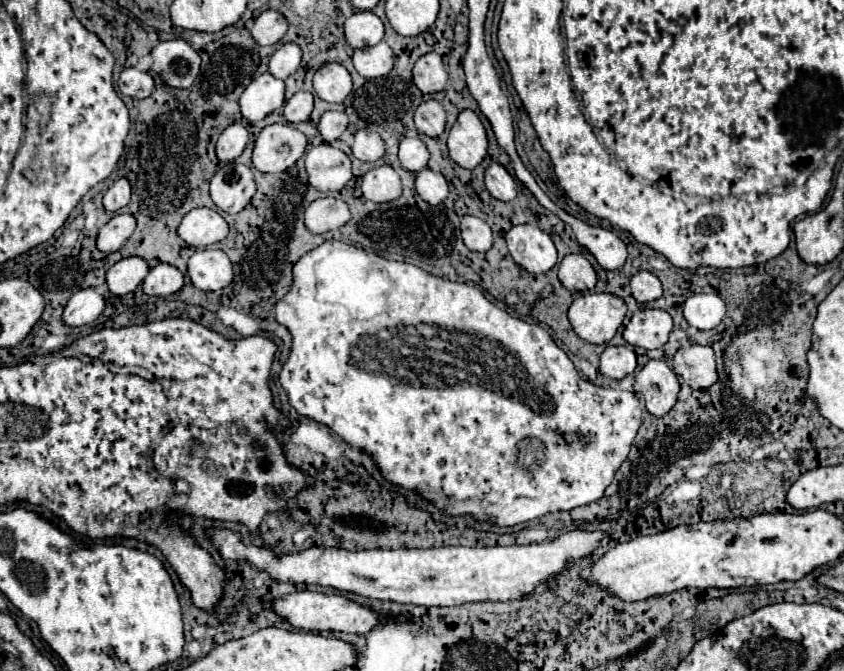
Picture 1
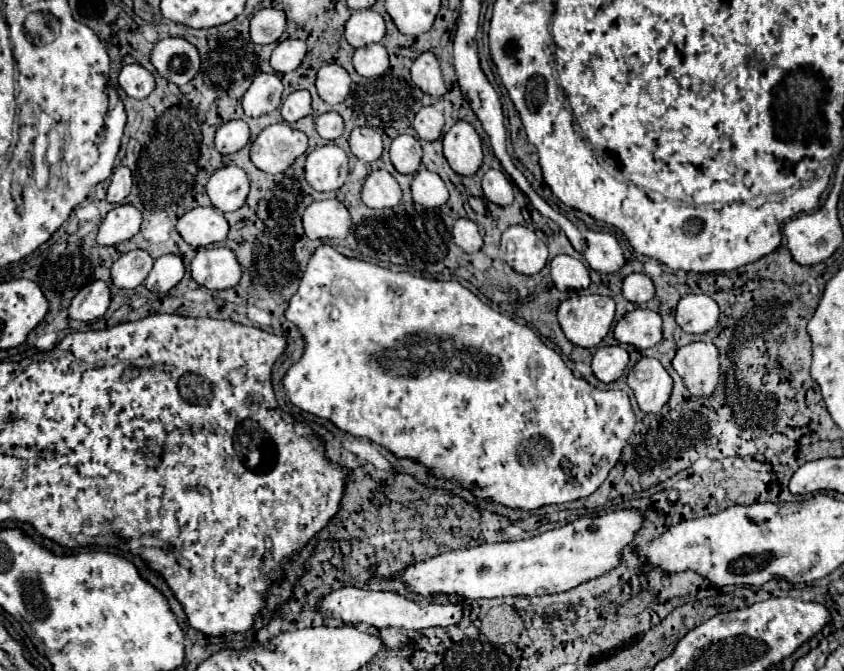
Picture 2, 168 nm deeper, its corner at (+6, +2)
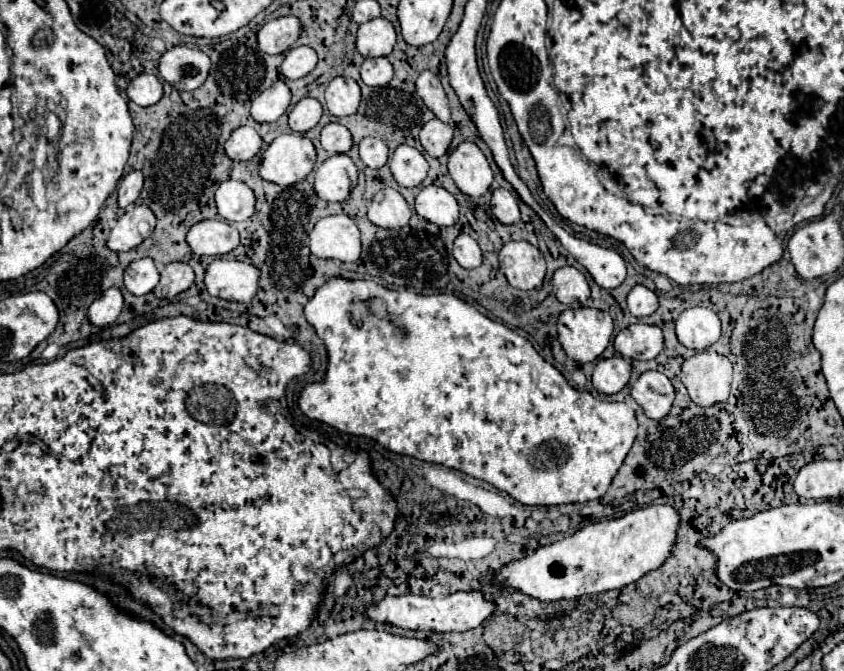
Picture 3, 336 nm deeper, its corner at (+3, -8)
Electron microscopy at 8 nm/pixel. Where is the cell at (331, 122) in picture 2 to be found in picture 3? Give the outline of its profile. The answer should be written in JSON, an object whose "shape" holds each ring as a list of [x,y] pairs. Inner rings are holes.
{"shape":[[[327,123],[321,129],[321,145],[331,155],[335,153],[347,153],[353,145],[351,133],[341,123]]]}

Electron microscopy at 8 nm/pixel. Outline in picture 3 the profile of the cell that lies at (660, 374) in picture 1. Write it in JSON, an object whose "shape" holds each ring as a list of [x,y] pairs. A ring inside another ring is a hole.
{"shape":[[[645,371],[631,385],[631,397],[643,407],[649,419],[663,419],[675,399],[675,389],[671,381],[659,371]]]}

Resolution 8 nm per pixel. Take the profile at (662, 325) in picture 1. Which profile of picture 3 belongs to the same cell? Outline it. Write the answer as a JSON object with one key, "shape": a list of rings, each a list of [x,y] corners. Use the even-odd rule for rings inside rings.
{"shape":[[[635,323],[617,333],[613,347],[623,357],[631,357],[639,361],[655,359],[663,349],[663,333],[657,325]]]}

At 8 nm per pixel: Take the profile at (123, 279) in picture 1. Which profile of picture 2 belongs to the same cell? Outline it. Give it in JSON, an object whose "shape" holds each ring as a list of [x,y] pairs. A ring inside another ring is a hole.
{"shape":[[[136,249],[136,251],[124,253],[112,265],[112,281],[120,289],[134,289],[144,283],[152,267],[154,267],[154,259],[146,251]]]}

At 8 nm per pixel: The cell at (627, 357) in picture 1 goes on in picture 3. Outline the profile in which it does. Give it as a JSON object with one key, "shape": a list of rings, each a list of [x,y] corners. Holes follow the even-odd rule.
{"shape":[[[623,357],[599,359],[593,371],[593,387],[603,395],[619,393],[631,377],[631,365]]]}

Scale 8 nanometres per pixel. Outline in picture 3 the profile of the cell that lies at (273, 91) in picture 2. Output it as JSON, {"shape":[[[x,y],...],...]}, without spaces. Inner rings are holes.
{"shape":[[[275,81],[269,89],[259,93],[251,103],[251,117],[257,123],[271,123],[277,121],[289,107],[291,91],[283,81]]]}

